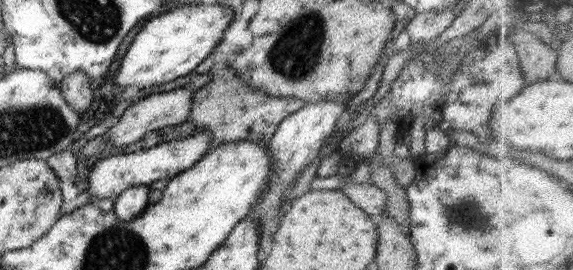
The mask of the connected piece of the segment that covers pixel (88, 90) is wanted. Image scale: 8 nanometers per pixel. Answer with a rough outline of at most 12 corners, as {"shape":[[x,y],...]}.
{"shape":[[84,72],[64,76],[59,88],[77,113],[92,106],[94,91]]}

